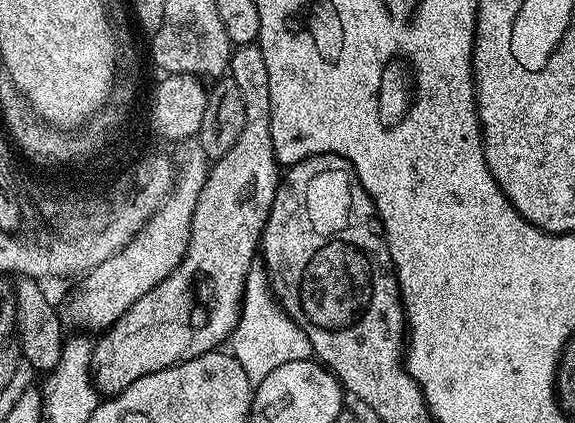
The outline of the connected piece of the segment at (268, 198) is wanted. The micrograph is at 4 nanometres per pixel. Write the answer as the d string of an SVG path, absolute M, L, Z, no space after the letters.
M247 43L244 47L236 47L233 50L232 58L228 60L228 71L230 78L238 85L238 89L242 89L242 101L246 105L246 125L242 125L242 134L239 135L238 141L234 141L234 149L230 149L230 153L226 153L221 159L215 160L208 168L208 176L205 179L205 184L202 185L201 196L198 197L198 203L194 208L192 234L189 237L188 252L184 259L156 288L150 289L145 296L138 298L138 301L130 305L124 315L101 334L104 336L100 340L95 340L92 348L91 379L93 387L101 396L117 395L125 391L134 381L138 381L150 373L158 373L162 369L172 367L175 363L185 363L198 358L200 355L205 355L208 351L217 350L221 345L229 342L232 330L236 328L236 322L240 320L240 303L244 300L246 273L257 258L258 248L264 237L264 226L268 224L270 209L274 205L276 191L280 188L282 168L276 161L274 141L270 133L270 113L272 112L270 109L270 73L266 73L266 57L262 57L262 49L256 43Z

